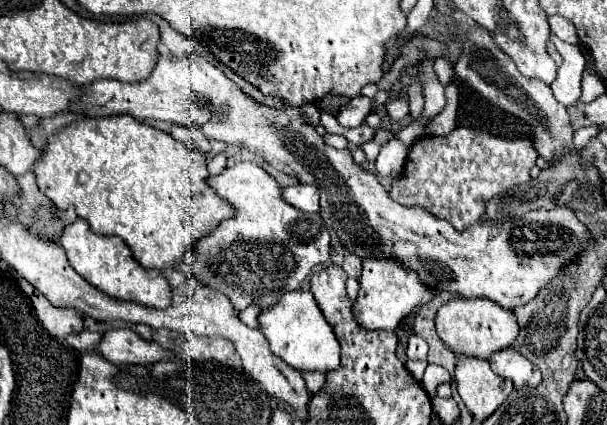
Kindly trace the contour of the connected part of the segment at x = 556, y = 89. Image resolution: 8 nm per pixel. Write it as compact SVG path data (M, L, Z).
M550 32L550 40L556 46L558 54L562 56L562 66L558 68L558 76L550 84L550 88L554 92L554 98L560 104L570 106L570 104L578 102L578 98L580 98L580 80L582 80L582 70L584 70L586 60L578 46L568 44L568 42L560 40L558 36L552 36L552 32Z

